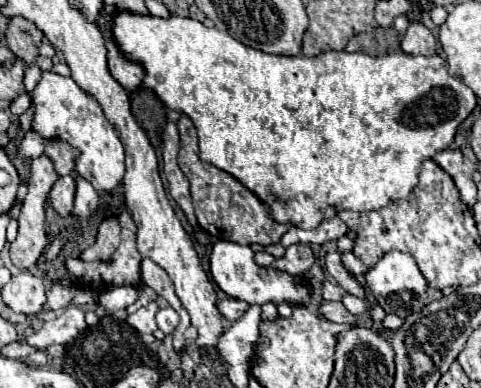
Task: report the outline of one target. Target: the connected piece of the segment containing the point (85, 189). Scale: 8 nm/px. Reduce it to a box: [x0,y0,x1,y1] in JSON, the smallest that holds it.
[73,178,99,218]

